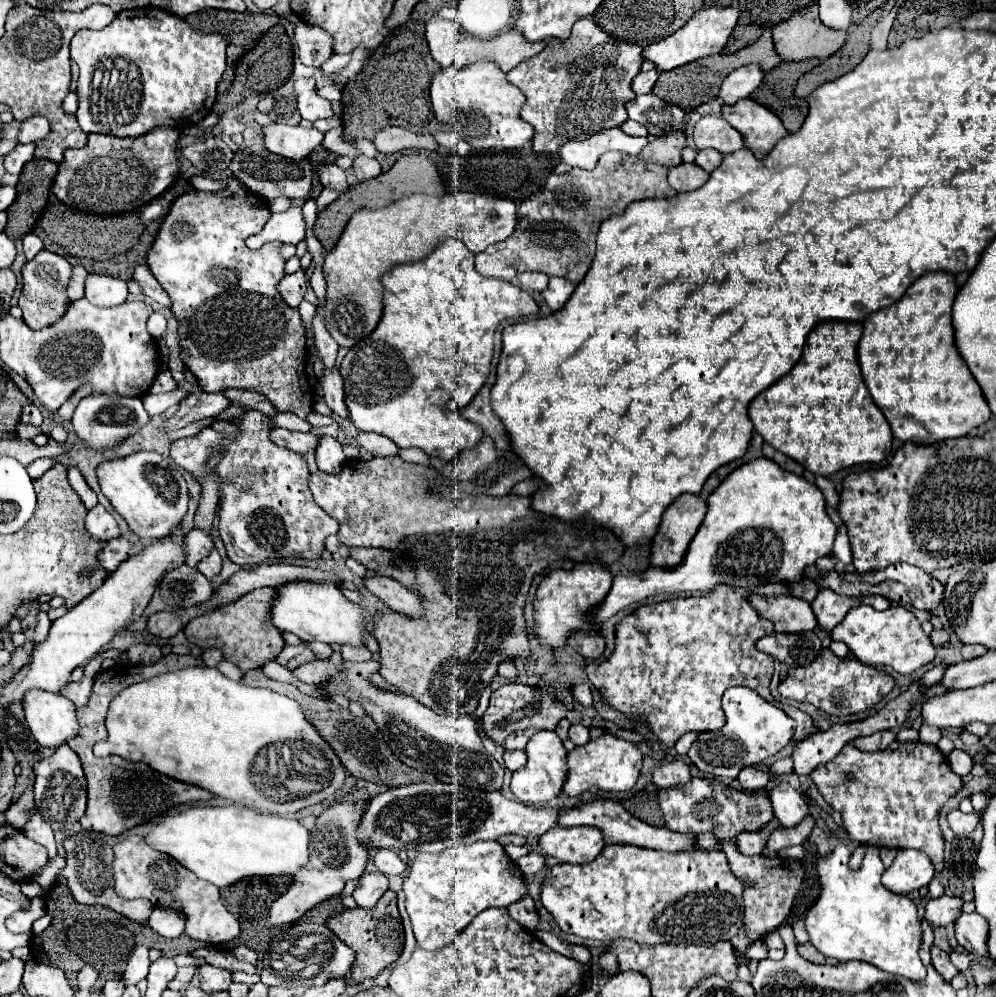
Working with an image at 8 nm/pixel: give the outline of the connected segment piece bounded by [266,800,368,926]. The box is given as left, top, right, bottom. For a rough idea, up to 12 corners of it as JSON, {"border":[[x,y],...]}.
{"border":[[334,802],[310,832],[310,862],[270,908],[292,924],[340,896],[368,862],[364,802]]}

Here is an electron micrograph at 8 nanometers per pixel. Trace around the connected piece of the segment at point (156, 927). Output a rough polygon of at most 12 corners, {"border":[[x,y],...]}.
{"border":[[154,908],[148,926],[164,938],[184,934],[184,914]]}

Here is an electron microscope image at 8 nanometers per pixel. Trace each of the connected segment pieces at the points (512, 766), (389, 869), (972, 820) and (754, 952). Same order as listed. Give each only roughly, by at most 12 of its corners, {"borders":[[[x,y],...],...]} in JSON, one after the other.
{"borders":[[[506,750],[502,758],[510,772],[526,764],[524,750]],[[376,850],[372,862],[386,876],[406,864],[394,850]],[[954,810],[946,816],[954,834],[964,836],[976,828],[980,816]],[[760,940],[748,946],[748,958],[768,958],[768,946]]]}

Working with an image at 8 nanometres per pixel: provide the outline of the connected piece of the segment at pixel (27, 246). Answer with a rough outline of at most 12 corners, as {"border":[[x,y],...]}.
{"border":[[36,234],[24,236],[24,254],[32,260],[44,246]]}

